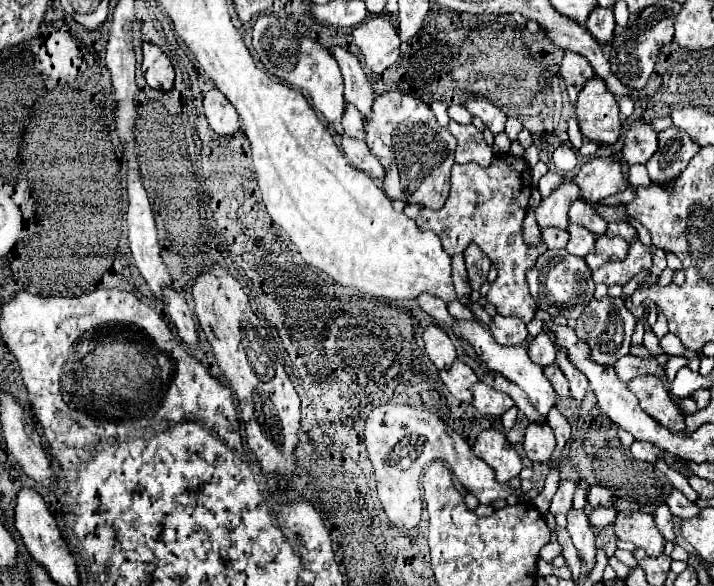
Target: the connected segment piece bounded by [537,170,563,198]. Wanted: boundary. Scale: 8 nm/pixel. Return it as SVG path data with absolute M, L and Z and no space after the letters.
M549 170L549 172L539 180L539 184L537 184L537 188L539 188L541 196L543 196L543 198L547 198L547 196L551 194L551 190L559 186L559 182L561 182L561 180L563 180L563 176L561 176L561 174L557 174L557 172L551 172L551 170Z

